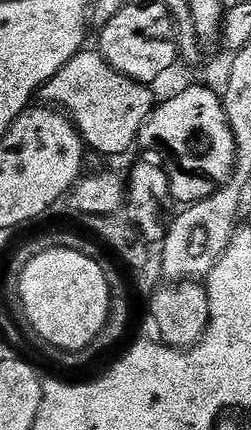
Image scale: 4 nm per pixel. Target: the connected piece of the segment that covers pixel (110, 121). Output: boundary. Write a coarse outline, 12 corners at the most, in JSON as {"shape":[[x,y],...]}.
{"shape":[[84,48],[43,85],[90,149],[138,143],[144,83]]}

